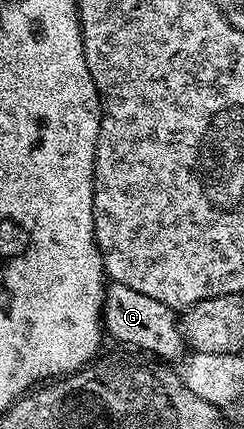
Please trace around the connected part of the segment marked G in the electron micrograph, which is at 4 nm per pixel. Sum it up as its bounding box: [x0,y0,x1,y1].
[103,282,186,362]

